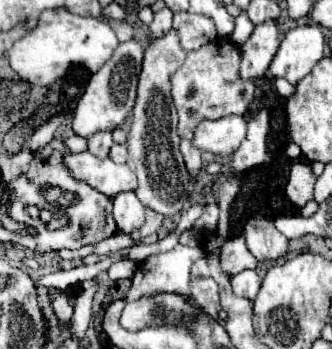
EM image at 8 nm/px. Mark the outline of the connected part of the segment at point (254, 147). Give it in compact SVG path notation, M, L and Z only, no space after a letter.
M262 109L249 121L246 137L229 163L229 167L233 171L243 173L245 169L253 169L253 167L259 167L265 163L265 159L268 159L267 136L269 129L270 111Z

